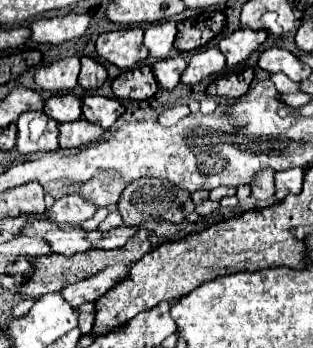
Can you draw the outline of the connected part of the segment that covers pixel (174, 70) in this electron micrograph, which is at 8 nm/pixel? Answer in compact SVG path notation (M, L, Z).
M170 57L154 63L152 71L156 75L156 81L162 89L174 89L180 83L180 77L186 69L186 61L182 57Z

